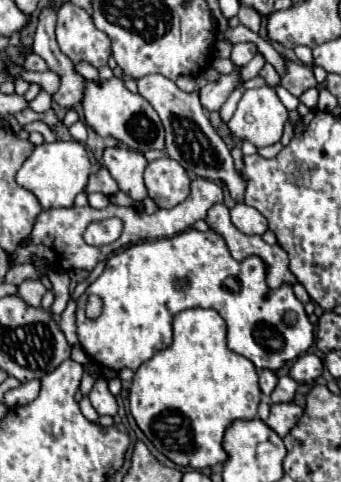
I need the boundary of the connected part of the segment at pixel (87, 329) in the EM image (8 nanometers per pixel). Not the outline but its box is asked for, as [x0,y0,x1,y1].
[78,228,314,372]

